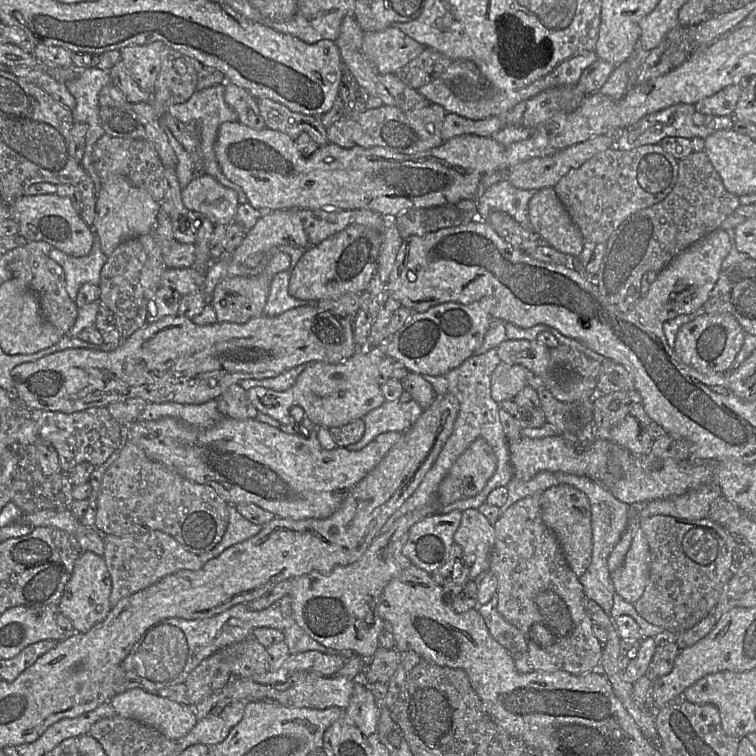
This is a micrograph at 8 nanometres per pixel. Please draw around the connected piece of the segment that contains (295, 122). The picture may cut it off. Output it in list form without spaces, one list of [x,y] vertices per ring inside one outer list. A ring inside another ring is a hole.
[[[258,98],[256,102],[267,128],[280,131],[293,140],[305,133],[319,146],[328,143],[326,128],[318,116],[293,112],[283,104],[268,98]]]

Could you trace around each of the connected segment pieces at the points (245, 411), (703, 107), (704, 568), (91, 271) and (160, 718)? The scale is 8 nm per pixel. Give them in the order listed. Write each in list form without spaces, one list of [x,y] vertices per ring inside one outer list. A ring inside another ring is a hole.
[[[239,384],[229,386],[216,401],[218,409],[224,417],[237,420],[255,419],[258,413],[249,400],[247,391]]]
[[[744,77],[739,83],[725,87],[717,93],[695,103],[695,111],[704,115],[729,116],[748,87],[749,77]]]
[[[653,515],[650,517],[639,518],[639,527],[643,531],[647,539],[650,552],[650,574],[649,580],[641,597],[634,603],[637,613],[643,617],[650,624],[660,626],[665,631],[673,631],[680,623],[691,613],[698,602],[711,590],[713,590],[720,582],[727,582],[734,571],[734,548],[735,540],[731,533],[724,527],[715,523],[708,518],[701,518],[698,520],[686,520],[675,518],[667,515]]]
[[[96,235],[92,249],[86,256],[71,257],[56,248],[52,248],[48,256],[62,267],[65,275],[65,288],[73,301],[84,283],[99,285],[101,269],[107,260],[107,256],[101,251]]]
[[[139,688],[115,694],[110,704],[116,715],[151,726],[173,741],[183,738],[198,722],[193,706]]]

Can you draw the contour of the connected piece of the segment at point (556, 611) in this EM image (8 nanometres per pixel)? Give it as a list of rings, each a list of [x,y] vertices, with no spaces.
[[[537,493],[537,494],[533,494],[532,496],[528,496],[521,500],[518,500],[517,502],[512,504],[509,508],[507,508],[506,511],[503,514],[501,514],[494,523],[495,540],[494,540],[493,549],[491,551],[489,571],[493,573],[497,578],[497,583],[498,583],[497,591],[496,591],[498,597],[497,610],[508,623],[518,628],[521,631],[521,633],[523,633],[526,637],[529,636],[530,627],[535,623],[540,623],[544,625],[553,635],[554,641],[548,647],[540,647],[533,640],[528,639],[528,647],[527,647],[528,664],[532,667],[534,671],[545,671],[545,672],[565,671],[571,674],[585,674],[590,671],[599,669],[599,664],[603,653],[603,645],[593,635],[593,631],[592,631],[593,621],[590,619],[585,609],[586,596],[584,593],[583,586],[579,582],[579,578],[575,575],[575,573],[568,565],[556,536],[547,527],[547,525],[544,523],[542,519],[540,497],[541,494]]]

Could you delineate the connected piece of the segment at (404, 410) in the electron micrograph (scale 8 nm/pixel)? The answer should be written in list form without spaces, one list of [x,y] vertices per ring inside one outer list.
[[[399,399],[385,401],[363,417],[365,431],[362,438],[346,448],[353,451],[361,450],[382,433],[403,433],[416,422],[423,410],[413,399],[403,403]]]

